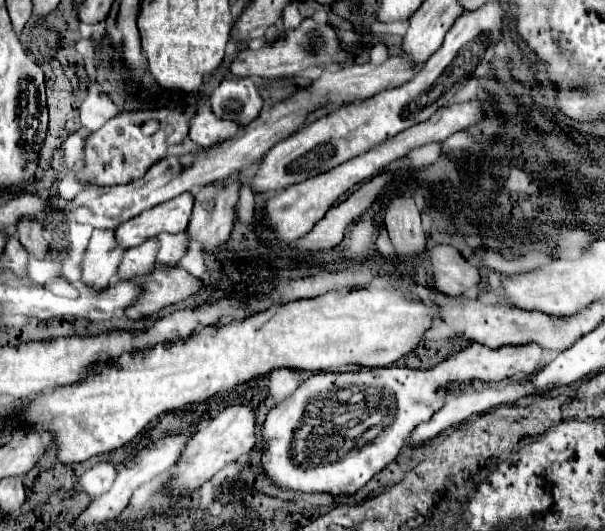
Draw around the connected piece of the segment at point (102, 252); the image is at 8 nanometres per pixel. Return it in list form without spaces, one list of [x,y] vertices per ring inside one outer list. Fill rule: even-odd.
[[[95,229],[83,255],[81,281],[95,291],[105,291],[117,273],[123,253],[125,249],[117,249],[113,245],[113,231]]]

